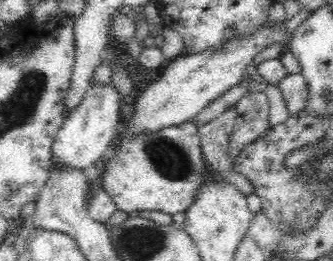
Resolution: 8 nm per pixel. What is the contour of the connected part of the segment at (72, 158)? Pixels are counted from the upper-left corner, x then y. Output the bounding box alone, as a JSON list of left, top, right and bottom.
[50,84,120,171]

